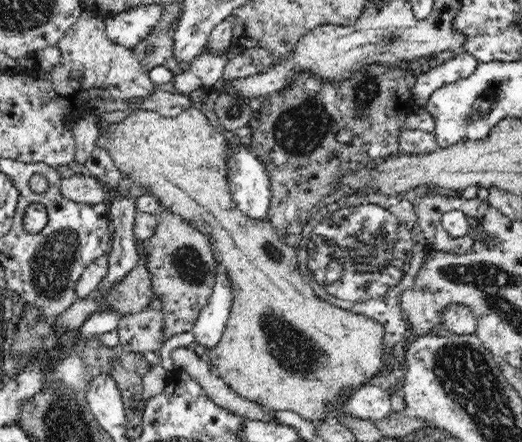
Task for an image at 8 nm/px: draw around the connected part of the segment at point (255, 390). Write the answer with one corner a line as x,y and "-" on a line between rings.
190,107
176,117
164,117
155,111
138,110
120,121
120,123
110,124
106,137
98,135
96,145
106,149
115,166
122,174
126,174
128,178
132,179
132,183
149,187
149,194
158,197
159,202
166,207
166,210
170,210
170,212
184,218
190,224
194,224
200,232
208,234
211,238
211,245
213,245
217,264
229,276
233,303
222,337
218,345
211,347
206,353
206,359
211,364
211,370
214,375
218,376
220,380
223,380
224,384
228,385
236,394
244,397
244,399
248,399
248,401
265,405
272,411
294,411
300,417
316,423
318,421
326,421
326,417
328,417
327,407
336,406
337,408
341,402
341,399
339,399
340,396
347,396
354,389
360,389
362,385
369,384
372,378
383,372
384,370
382,369
388,367
385,360
386,356
391,355
391,365
396,363
392,351
390,353
383,352
384,326
378,324
374,319
354,315
350,311
320,300
320,297
315,294
312,286
308,284
308,281
304,277
304,267
297,260
298,248
284,245
269,220
260,221
252,219
237,208
236,202
232,199
227,180
227,159
230,145
228,144
228,140
224,138
224,135
220,131
217,131
214,125
210,124
205,113
202,113
197,108

